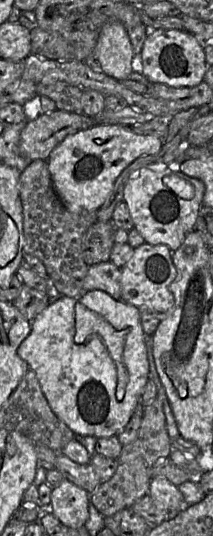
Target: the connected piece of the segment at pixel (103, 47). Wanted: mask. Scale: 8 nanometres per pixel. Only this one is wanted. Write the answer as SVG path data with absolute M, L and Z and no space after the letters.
M109 21L101 29L92 62L107 76L121 81L132 72L134 50L124 25Z

